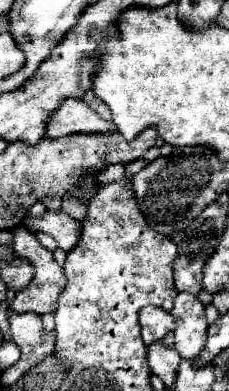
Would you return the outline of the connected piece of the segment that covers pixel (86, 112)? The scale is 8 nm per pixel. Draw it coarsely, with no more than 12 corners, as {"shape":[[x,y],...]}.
{"shape":[[69,97],[47,121],[47,137],[115,131]]}

